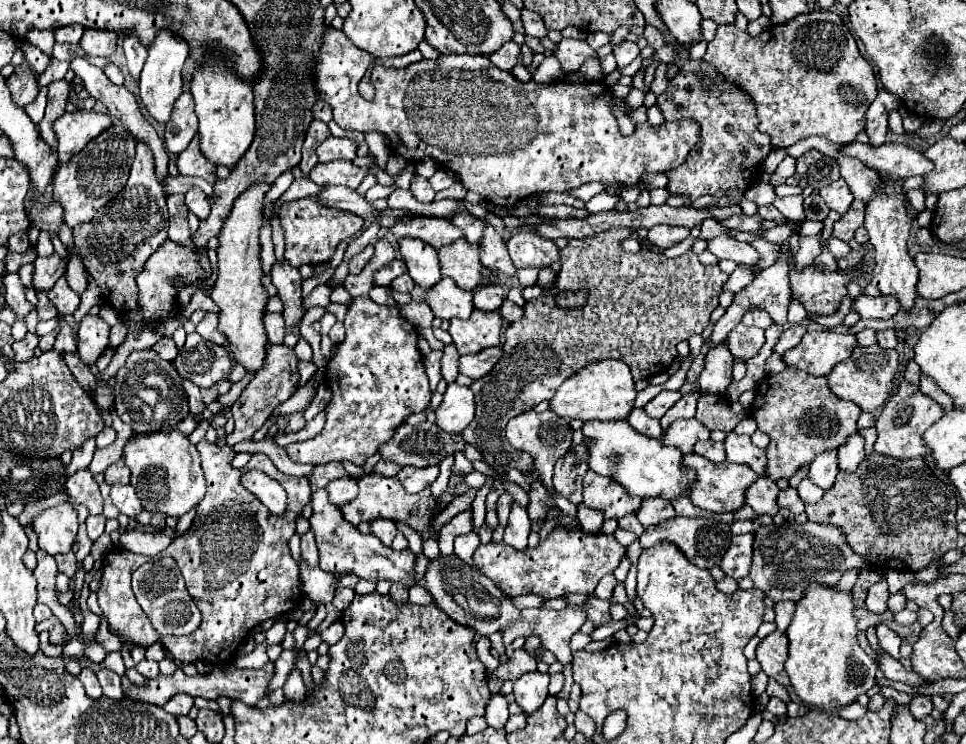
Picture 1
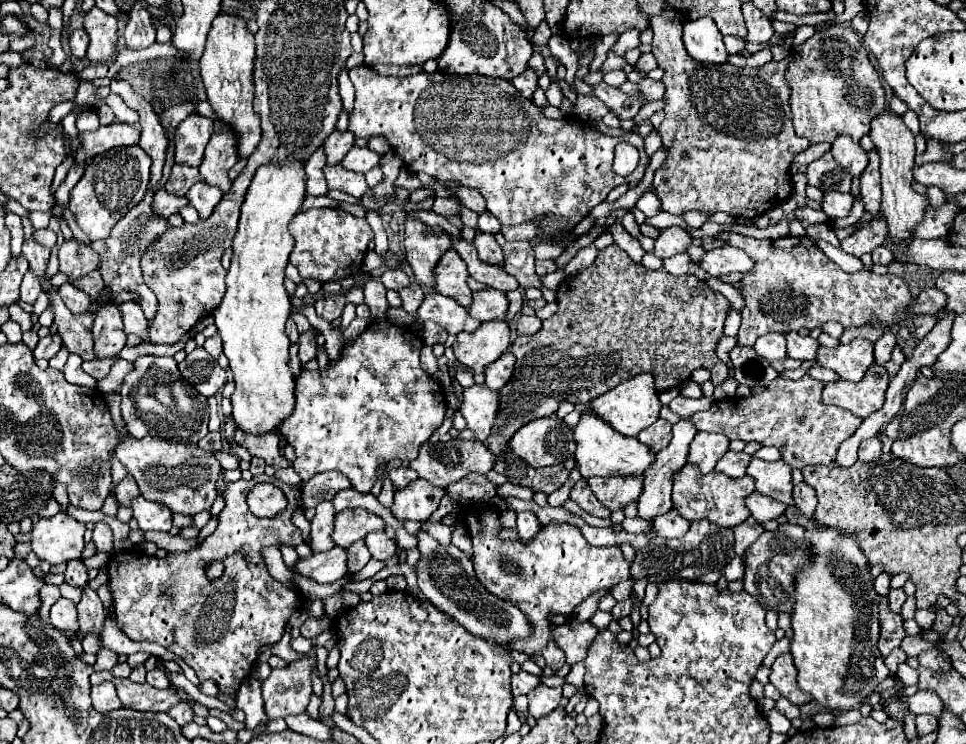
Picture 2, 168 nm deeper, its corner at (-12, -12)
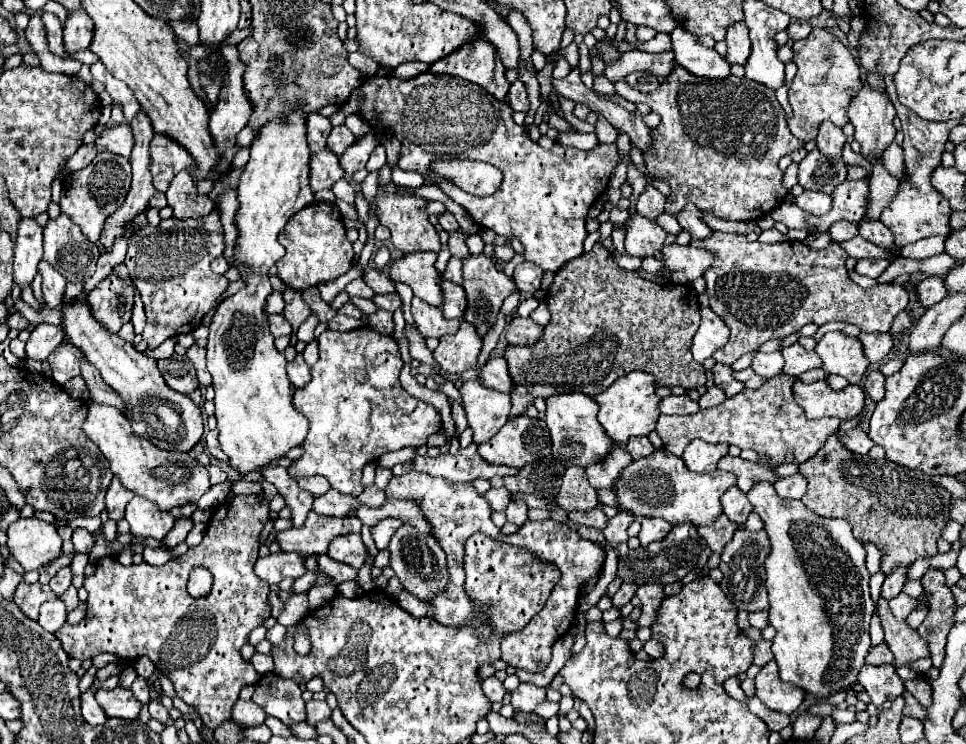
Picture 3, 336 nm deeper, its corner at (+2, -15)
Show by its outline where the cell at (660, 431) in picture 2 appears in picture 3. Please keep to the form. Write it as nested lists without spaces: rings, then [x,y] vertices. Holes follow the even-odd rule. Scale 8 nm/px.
[[[631,438],[631,440],[627,442],[627,450],[631,452],[631,456],[633,456],[635,460],[639,460],[639,458],[649,456],[655,448],[653,448],[653,444],[651,444],[647,438]]]

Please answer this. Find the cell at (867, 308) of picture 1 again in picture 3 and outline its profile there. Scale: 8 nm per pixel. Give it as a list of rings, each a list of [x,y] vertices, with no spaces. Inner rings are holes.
[[[929,276],[925,280],[921,280],[917,284],[917,292],[919,292],[919,300],[925,308],[931,308],[933,304],[937,304],[945,294],[945,276]]]

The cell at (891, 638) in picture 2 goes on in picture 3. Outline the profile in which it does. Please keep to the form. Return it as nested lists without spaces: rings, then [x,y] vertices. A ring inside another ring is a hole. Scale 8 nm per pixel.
[[[881,644],[881,646],[875,646],[875,648],[869,650],[869,654],[865,656],[865,662],[873,664],[873,666],[883,666],[883,664],[893,666],[893,654],[887,648],[887,644]]]

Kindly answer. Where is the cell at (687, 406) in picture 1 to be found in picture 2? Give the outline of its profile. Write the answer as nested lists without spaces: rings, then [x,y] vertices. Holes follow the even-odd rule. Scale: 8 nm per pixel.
[[[681,419],[679,423],[673,425],[673,439],[671,443],[659,451],[657,455],[657,461],[651,465],[651,469],[647,469],[647,479],[643,481],[643,495],[639,497],[639,503],[637,503],[637,511],[643,519],[649,519],[649,517],[657,517],[657,515],[663,515],[667,513],[673,503],[671,503],[671,489],[673,489],[673,477],[679,469],[683,469],[683,465],[687,463],[687,453],[689,453],[689,445],[695,437],[697,429],[695,425],[691,425],[689,419]]]

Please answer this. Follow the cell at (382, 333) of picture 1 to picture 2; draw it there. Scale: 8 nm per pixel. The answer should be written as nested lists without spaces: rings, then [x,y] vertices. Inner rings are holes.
[[[381,323],[381,327],[367,327],[355,341],[347,343],[345,349],[341,351],[341,359],[337,363],[329,363],[327,371],[301,371],[301,375],[297,377],[297,387],[295,387],[295,409],[291,413],[291,417],[287,417],[287,421],[281,425],[279,433],[295,447],[295,453],[297,453],[297,459],[293,461],[293,469],[297,471],[297,475],[305,481],[309,481],[313,475],[317,473],[323,473],[323,471],[341,471],[349,481],[351,481],[351,487],[361,491],[361,493],[369,493],[377,481],[377,469],[383,465],[383,463],[389,463],[391,459],[401,459],[401,461],[411,461],[417,457],[417,449],[421,443],[425,443],[433,431],[443,423],[445,419],[445,393],[443,393],[443,387],[441,383],[437,383],[431,375],[427,375],[421,365],[419,365],[419,353],[423,349],[423,337],[415,331],[411,331],[409,327],[399,327],[399,325],[393,325],[393,323]]]

